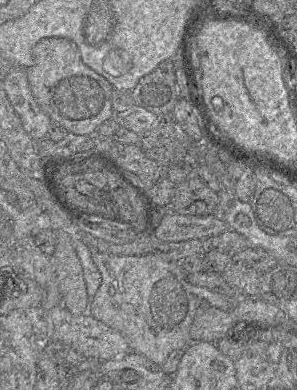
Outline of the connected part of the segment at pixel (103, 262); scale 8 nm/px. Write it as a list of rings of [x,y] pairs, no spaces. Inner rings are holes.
[[[89,249],[101,274],[101,284],[90,302],[88,313],[120,332],[132,352],[142,354],[159,366],[174,350],[186,349],[192,343],[190,328],[202,300],[224,311],[231,310],[236,302],[191,284],[178,262],[155,254],[119,256]]]

